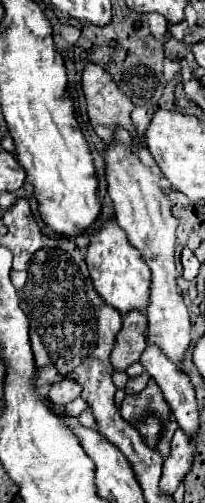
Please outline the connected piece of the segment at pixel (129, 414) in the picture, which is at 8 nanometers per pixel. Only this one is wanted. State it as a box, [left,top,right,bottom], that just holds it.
[121,378,171,436]

